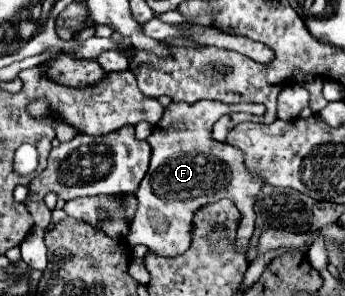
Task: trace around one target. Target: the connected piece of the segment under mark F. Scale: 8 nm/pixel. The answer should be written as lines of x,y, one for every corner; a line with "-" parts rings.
196,101
196,103
170,103
164,109
162,119
156,123
156,127
152,129
152,133
148,135
148,145
152,147
152,157
150,157
150,167
146,177
142,179
138,191
136,191
136,199
140,201
140,209
136,209
136,217
132,219
132,229
130,235
126,237
128,245
136,245
142,243
148,249
166,255
166,257
174,257
184,253
190,247
190,229
192,229
192,217
194,211
200,209
202,205
214,203
222,197
230,199
238,211
242,213
242,221
240,221
240,229
236,233
238,251
246,251
248,249
248,239
254,231
254,203
256,203
256,193
260,193
260,189
264,187
264,179
254,173
252,169
248,169
248,165
244,163
244,153
228,143
220,143
212,137
212,125
230,111
247,111
254,115
260,115
265,112
266,107
259,103
239,103
235,105
224,105
220,101

